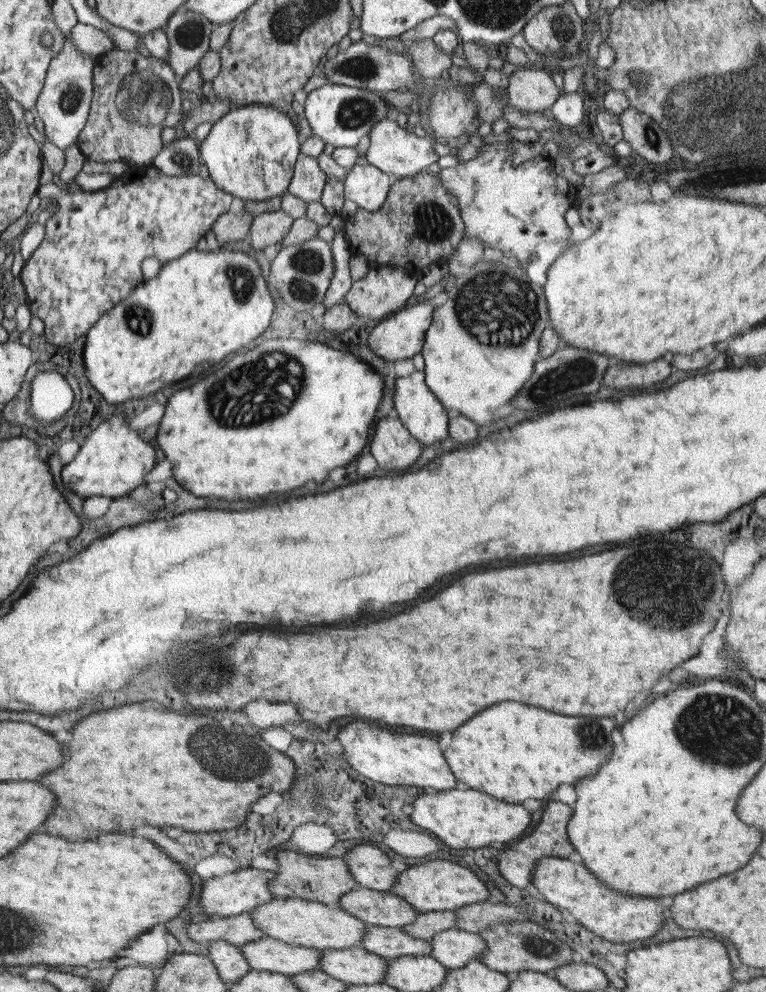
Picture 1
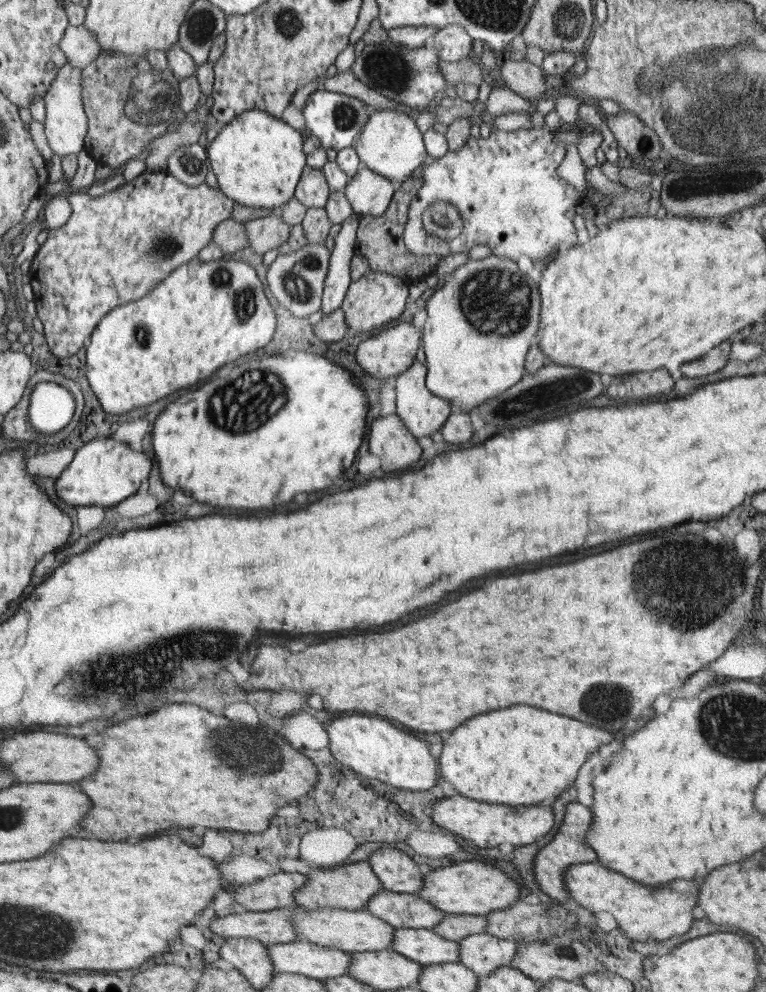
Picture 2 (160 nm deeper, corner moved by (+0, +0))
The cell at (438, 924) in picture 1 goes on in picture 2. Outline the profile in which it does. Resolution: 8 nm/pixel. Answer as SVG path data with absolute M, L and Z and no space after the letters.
M447 913L447 917L432 929L448 940L458 941L473 934L486 933L487 924L483 915Z

